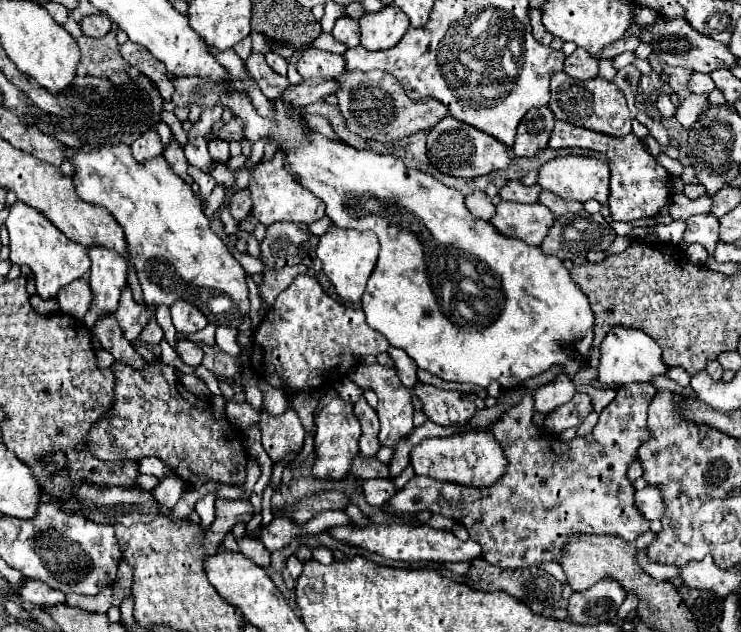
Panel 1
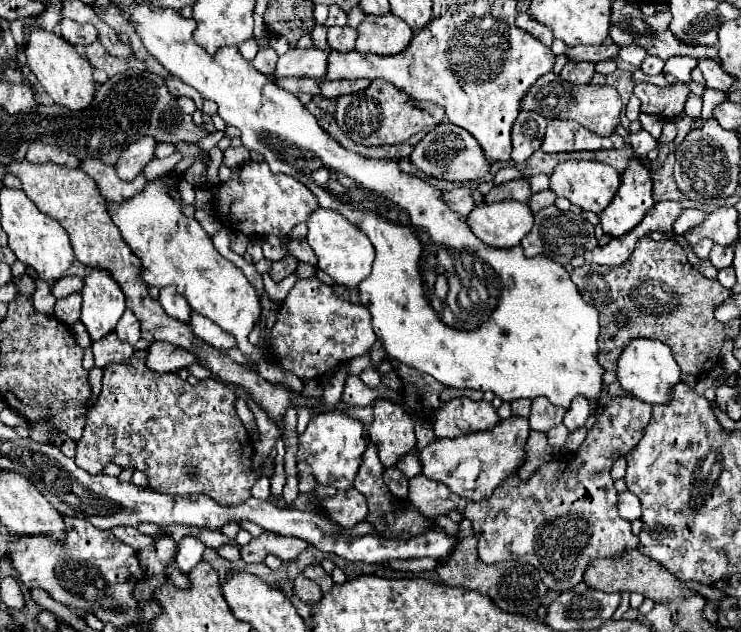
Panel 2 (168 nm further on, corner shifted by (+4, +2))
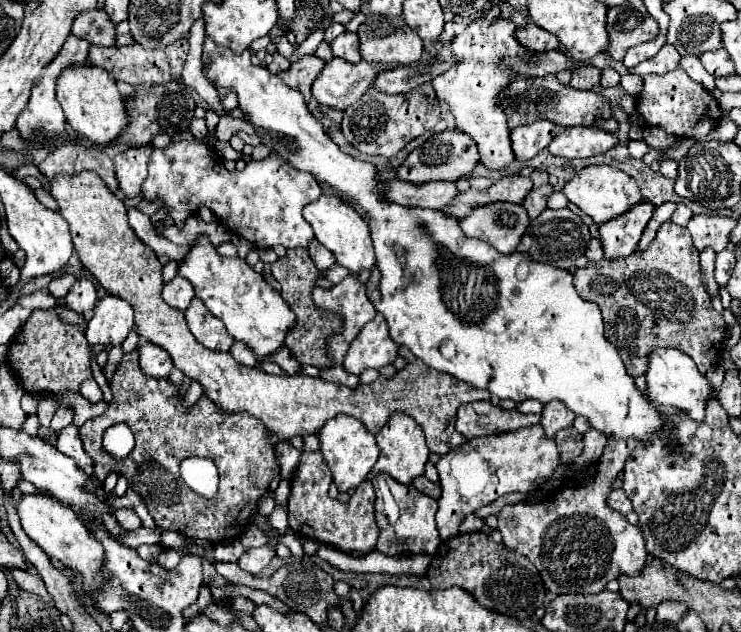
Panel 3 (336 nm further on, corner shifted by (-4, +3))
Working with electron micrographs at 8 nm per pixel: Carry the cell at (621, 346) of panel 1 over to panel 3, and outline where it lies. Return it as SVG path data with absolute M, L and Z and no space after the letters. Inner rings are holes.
M659 348L649 356L649 370L647 370L647 396L665 408L677 408L689 414L693 420L703 422L705 408L713 398L713 386L709 380L697 370L697 364L687 354L673 350L673 348Z

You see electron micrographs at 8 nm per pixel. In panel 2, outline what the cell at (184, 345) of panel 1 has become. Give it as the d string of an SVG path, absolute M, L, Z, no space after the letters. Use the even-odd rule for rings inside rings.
M151 343L147 355L147 367L151 371L179 371L183 367L193 365L197 359L193 359L193 351L183 351L183 347L173 347L173 343Z

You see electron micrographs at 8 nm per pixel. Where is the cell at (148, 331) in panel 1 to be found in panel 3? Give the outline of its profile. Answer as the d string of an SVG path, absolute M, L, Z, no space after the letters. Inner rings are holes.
M81 172L77 176L57 176L51 180L51 194L59 202L59 214L69 222L73 246L81 264L97 278L107 294L129 300L135 312L137 334L161 346L171 356L175 368L179 368L187 378L199 382L203 386L203 394L225 414L247 412L261 420L279 440L289 440L293 436L319 434L321 426L337 414L357 418L371 434L377 434L391 414L403 412L423 428L431 452L443 456L467 442L467 438L455 430L457 408L467 402L489 400L491 394L487 390L477 390L467 382L457 382L451 374L441 374L439 370L425 366L421 360L407 364L393 378L379 376L375 382L359 384L357 388L347 388L343 384L311 376L271 376L255 368L241 366L229 352L209 350L199 344L189 332L183 312L163 302L161 262L155 252L133 234L123 202L97 174Z

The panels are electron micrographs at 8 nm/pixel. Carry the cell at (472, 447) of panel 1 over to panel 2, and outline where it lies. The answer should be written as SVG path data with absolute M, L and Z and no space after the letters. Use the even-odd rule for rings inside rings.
M509 417L499 421L497 427L489 431L477 431L461 435L457 439L435 439L421 453L419 461L423 465L423 475L447 485L453 493L465 499L481 501L493 493L495 487L507 475L513 475L525 459L523 447L529 435L529 423L523 417Z

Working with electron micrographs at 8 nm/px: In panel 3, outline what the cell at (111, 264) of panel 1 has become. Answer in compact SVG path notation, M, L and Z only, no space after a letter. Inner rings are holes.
M107 294L95 306L95 316L87 324L87 344L89 346L119 346L129 336L133 328L133 308L129 302Z

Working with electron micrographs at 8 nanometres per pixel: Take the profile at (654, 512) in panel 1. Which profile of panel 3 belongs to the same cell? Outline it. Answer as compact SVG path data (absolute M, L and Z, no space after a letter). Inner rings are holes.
M619 488L619 490L611 490L609 496L607 496L607 506L611 506L613 510L617 510L619 514L629 514L633 510L631 506L631 500L627 498L627 494Z

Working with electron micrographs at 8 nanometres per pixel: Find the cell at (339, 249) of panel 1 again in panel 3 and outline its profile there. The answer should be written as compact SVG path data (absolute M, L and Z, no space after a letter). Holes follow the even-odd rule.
M321 194L317 202L311 202L303 210L303 218L311 224L315 238L329 250L333 252L337 264L345 266L349 272L359 274L361 270L371 270L375 264L375 254L373 254L373 242L369 238L369 226L367 222L351 208L347 206L341 198Z

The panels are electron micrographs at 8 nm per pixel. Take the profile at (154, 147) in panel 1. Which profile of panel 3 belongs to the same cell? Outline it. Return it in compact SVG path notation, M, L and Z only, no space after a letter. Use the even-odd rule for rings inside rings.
M153 146L129 148L113 158L119 190L127 198L135 198L141 192L141 184L147 178L147 160L151 150Z

